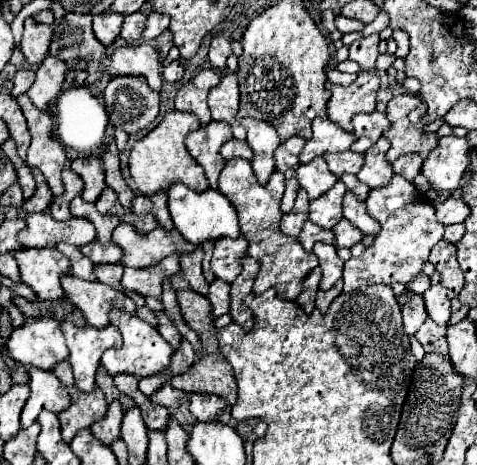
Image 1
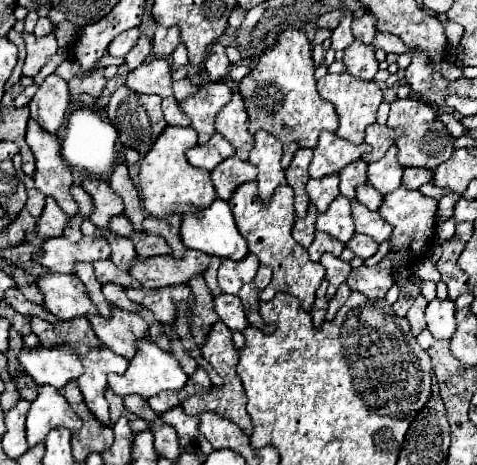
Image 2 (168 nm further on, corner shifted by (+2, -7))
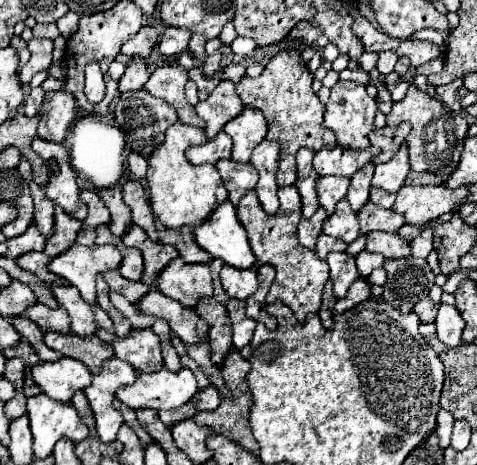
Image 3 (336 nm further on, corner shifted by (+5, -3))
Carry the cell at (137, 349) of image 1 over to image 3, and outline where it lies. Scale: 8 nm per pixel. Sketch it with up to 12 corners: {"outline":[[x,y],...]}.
{"outline":[[192,370],[136,372],[116,398],[132,410],[186,404],[198,384]]}

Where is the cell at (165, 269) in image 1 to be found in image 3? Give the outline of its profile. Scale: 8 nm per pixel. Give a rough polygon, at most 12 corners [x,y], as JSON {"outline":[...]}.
{"outline":[[150,290],[138,304],[164,318],[184,344],[206,336],[208,324],[192,308]]}

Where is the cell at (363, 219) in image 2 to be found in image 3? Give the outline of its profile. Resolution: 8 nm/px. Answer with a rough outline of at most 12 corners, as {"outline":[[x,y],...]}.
{"outline":[[368,202],[358,212],[362,234],[396,232],[404,216]]}

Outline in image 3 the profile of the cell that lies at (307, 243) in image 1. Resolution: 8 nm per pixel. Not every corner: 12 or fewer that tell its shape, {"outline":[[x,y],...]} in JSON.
{"outline":[[320,234],[314,254],[324,260],[328,252],[344,252],[346,242]]}

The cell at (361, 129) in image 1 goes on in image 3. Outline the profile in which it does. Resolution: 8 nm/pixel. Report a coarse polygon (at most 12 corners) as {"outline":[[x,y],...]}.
{"outline":[[410,124],[396,128],[372,130],[368,134],[372,146],[380,154],[374,164],[390,160],[398,152],[410,132]]}

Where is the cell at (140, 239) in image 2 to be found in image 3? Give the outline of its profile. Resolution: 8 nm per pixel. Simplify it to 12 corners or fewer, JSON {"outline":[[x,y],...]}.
{"outline":[[152,240],[142,242],[144,276],[142,282],[154,284],[158,272],[178,256],[174,246]]}

